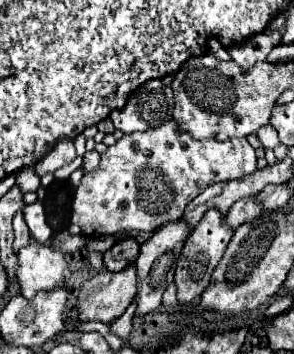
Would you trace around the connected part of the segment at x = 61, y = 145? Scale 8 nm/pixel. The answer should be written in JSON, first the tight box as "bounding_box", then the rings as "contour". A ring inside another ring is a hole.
{"bounding_box":[35,138,75,176],"contour":[[[59,138],[53,146],[53,150],[49,154],[43,156],[41,162],[35,164],[35,170],[39,176],[45,176],[49,172],[55,172],[57,168],[61,168],[63,164],[69,164],[75,158],[75,146],[71,138]]]}

